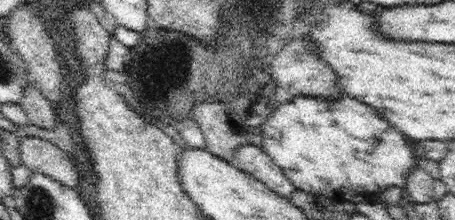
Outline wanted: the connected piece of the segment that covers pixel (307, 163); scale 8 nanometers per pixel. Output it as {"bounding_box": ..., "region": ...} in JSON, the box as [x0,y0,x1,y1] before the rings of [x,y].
{"bounding_box":[260,95,416,204],"region":[[[350,95],[340,96],[338,100],[298,96],[292,102],[274,107],[261,130],[260,148],[284,172],[296,189],[324,195],[336,201],[358,204],[363,200],[376,198],[390,186],[402,189],[407,186],[408,176],[416,164],[405,134],[394,128],[372,106]]]}

